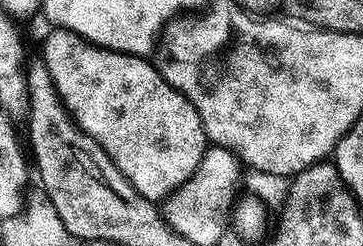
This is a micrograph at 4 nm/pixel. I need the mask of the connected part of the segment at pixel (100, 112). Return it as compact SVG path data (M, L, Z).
M53 28L50 31L50 34L45 38L43 57L47 68L51 72L53 82L57 85L57 91L61 93L63 104L69 109L70 114L73 115L74 122L81 127L83 132L90 134L101 145L103 152L107 152L107 156L115 164L115 168L119 168L119 172L123 172L126 180L144 198L158 204L164 203L169 195L174 194L193 175L195 168L199 168L199 160L203 160L203 156L205 155L207 139L205 137L205 129L203 128L203 120L199 120L199 112L195 112L195 108L191 104L191 100L187 100L187 96L183 96L175 88L171 88L171 84L167 84L167 80L163 80L163 76L157 71L156 65L148 57L121 54L118 50L103 50L101 47L95 45L94 42L88 42L86 38L70 30Z

